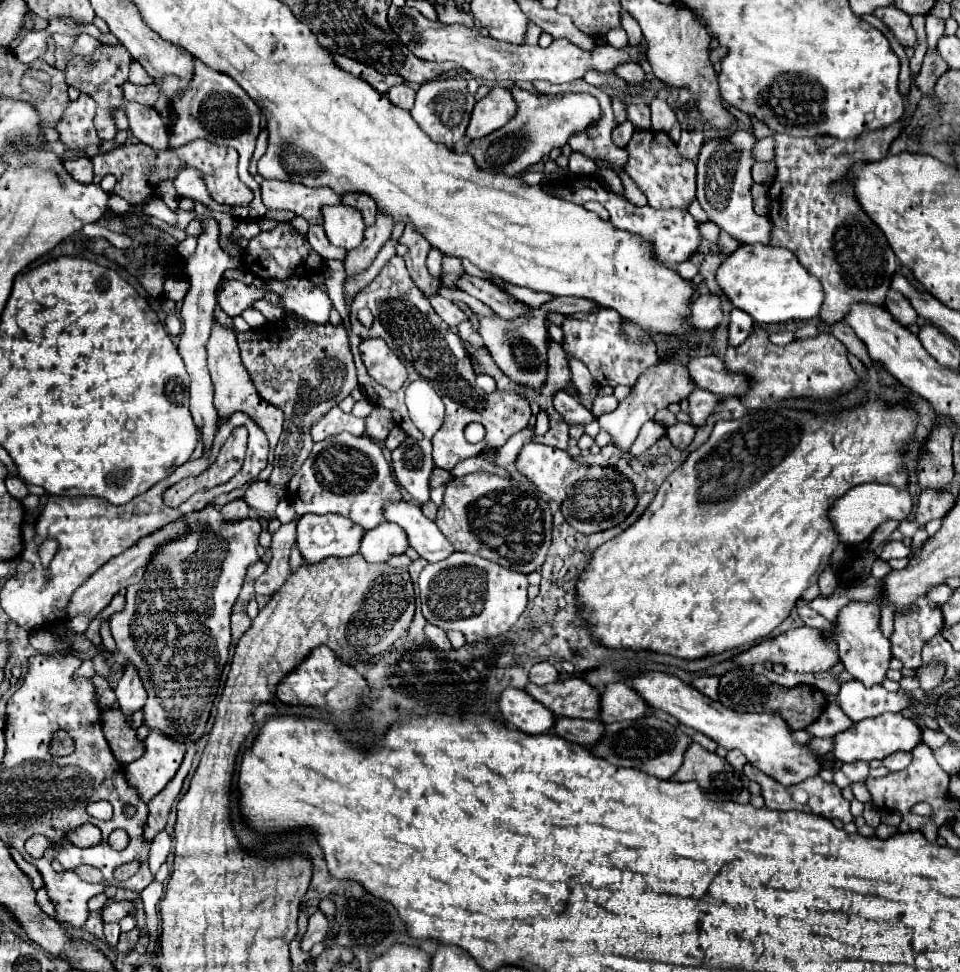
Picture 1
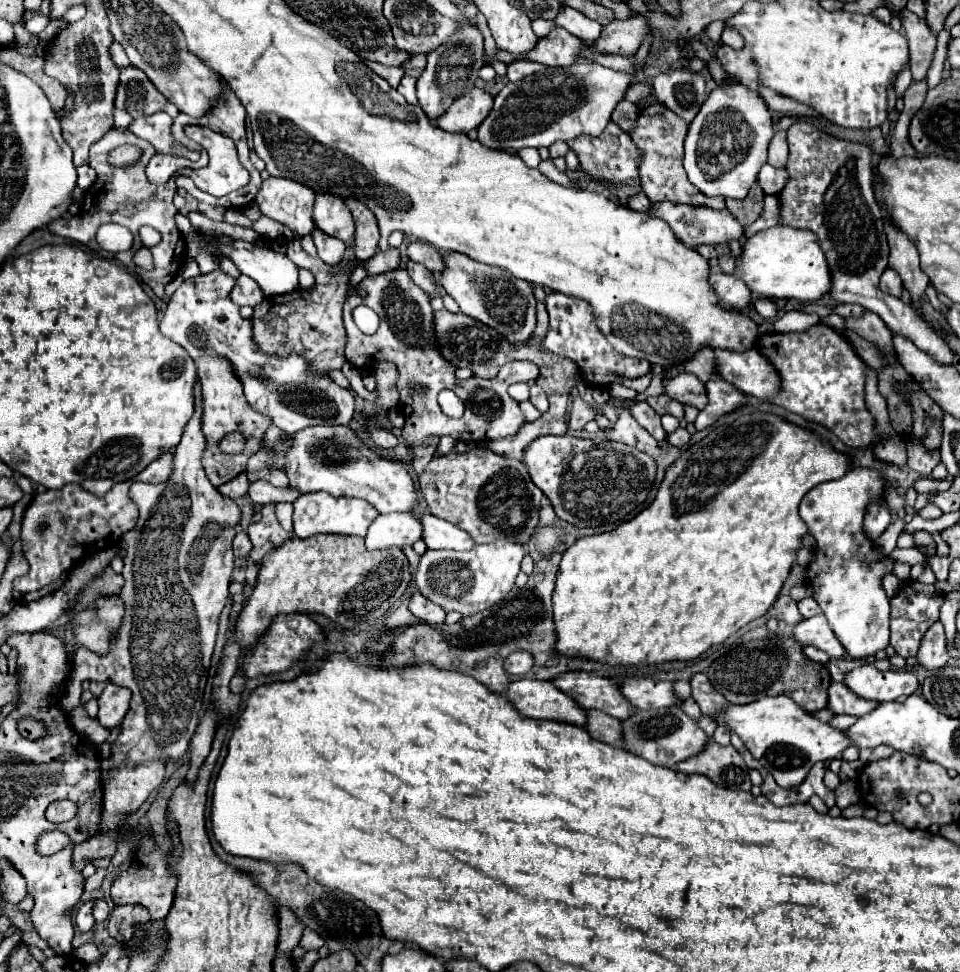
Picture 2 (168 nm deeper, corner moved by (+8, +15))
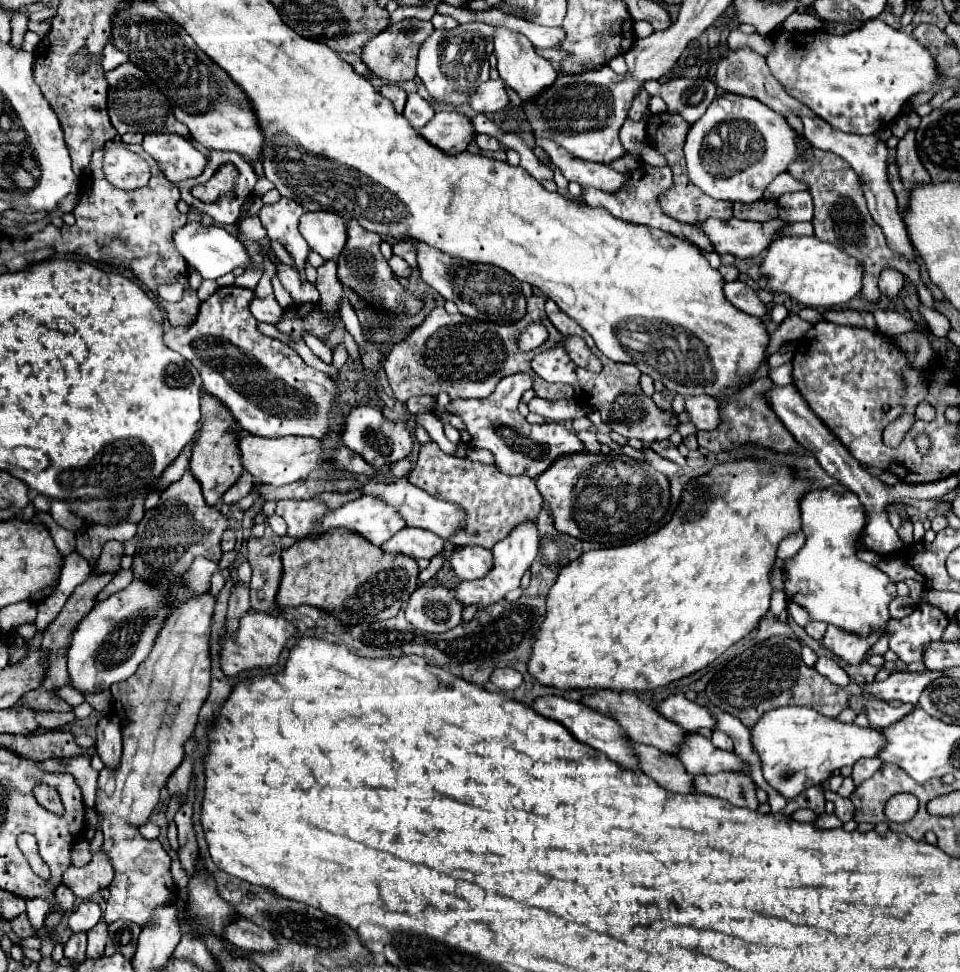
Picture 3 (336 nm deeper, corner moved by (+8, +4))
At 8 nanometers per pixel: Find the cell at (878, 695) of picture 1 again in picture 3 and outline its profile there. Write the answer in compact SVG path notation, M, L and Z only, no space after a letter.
M924 669L924 671L896 671L892 673L886 681L880 681L880 683L868 683L864 685L864 691L870 695L870 697L876 697L876 699L882 699L882 701L902 701L902 703L918 703L922 691L938 677L942 677L944 671L930 671L930 669Z

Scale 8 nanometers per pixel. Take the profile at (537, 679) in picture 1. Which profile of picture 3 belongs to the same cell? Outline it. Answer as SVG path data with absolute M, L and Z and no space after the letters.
M510 667L506 669L494 669L492 675L490 675L490 681L498 687L498 689L504 689L504 691L514 691L520 683L522 683L522 675Z

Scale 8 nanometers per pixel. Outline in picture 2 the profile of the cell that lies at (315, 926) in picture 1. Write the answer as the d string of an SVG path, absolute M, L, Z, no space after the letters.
M278 908L278 918L280 918L278 952L288 954L298 946L304 928L302 928L300 920L294 916L294 912L290 912L290 908Z

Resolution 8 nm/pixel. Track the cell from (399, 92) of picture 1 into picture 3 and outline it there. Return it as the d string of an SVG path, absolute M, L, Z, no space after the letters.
M412 93L412 95L408 95L406 107L404 107L404 117L408 119L408 123L412 123L414 129L420 129L434 117L434 109L418 93Z

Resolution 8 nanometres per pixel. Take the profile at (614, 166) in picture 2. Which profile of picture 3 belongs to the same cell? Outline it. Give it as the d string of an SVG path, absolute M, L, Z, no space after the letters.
M642 163L632 175L630 175L630 181L626 183L626 189L620 189L618 193L604 193L604 191L598 191L598 189L588 189L584 193L586 197L586 203L590 207L604 207L606 211L610 211L616 219L622 219L626 223L634 223L634 225L646 225L646 227L654 227L654 229L662 229L670 235L676 235L680 239L688 239L692 241L696 247L700 247L702 251L706 253L714 253L714 247L710 247L710 239L706 239L706 235L702 235L702 231L698 231L698 227L694 225L682 225L678 223L676 219L670 219L668 215L662 213L658 201L660 197L664 195L664 191L672 185L672 171L670 167L662 167L662 169L656 169L652 165L646 165Z

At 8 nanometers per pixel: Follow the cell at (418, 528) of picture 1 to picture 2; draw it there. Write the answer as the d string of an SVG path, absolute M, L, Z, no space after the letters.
M410 512L414 518L420 520L422 524L422 540L426 548L452 548L452 550L470 550L474 546L474 540L460 530L458 526L432 516L432 514L420 514L420 512Z

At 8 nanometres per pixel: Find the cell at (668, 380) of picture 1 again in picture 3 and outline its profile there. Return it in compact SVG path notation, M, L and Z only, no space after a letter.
M710 395L686 397L686 411L698 429L712 431L720 425L720 403L716 403L716 399Z

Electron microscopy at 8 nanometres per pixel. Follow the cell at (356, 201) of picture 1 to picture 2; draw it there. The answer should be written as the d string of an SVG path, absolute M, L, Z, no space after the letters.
M354 196L344 198L346 206L352 212L352 218L356 222L356 260L358 262L366 262L376 254L378 248L378 240L380 240L380 232L378 232L378 224L374 220L374 214L366 208L366 204L354 200Z

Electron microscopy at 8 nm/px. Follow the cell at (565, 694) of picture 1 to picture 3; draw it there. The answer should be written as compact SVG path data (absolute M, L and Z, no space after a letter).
M598 691L596 695L584 695L582 703L590 705L592 709L612 715L614 719L618 719L618 723L624 727L624 731L630 735L632 741L636 743L644 743L644 745L652 745L662 749L664 753L676 755L680 751L682 739L688 735L686 729L678 727L676 723L670 723L668 719L664 719L656 707L652 703L646 703L644 699L640 699L636 693L618 693L618 691Z

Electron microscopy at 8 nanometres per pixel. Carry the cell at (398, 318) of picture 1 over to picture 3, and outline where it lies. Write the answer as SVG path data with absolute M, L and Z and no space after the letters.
M518 373L500 379L494 393L486 399L458 399L448 403L446 411L440 415L442 423L450 423L460 429L462 443L466 447L480 447L492 451L496 457L496 467L506 475L526 475L536 479L546 471L554 459L562 455L582 453L584 443L576 437L576 433L568 431L562 423L556 425L530 425L520 413L518 403L524 391L532 387L532 377L528 373Z

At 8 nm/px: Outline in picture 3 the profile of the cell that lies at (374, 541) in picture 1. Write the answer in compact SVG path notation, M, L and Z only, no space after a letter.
M406 527L402 531L398 531L392 539L388 539L382 545L384 551L394 551L394 553L404 553L410 555L414 559L432 559L434 555L442 553L444 549L444 539L434 535L432 531L426 529L414 529L414 527Z

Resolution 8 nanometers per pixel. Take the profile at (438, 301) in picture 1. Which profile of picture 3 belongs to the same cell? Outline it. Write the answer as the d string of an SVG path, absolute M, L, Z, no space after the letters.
M392 257L390 261L390 267L392 267L392 271L396 273L396 277L410 277L410 267L408 267L408 263L404 261L404 259L400 259L400 257Z

